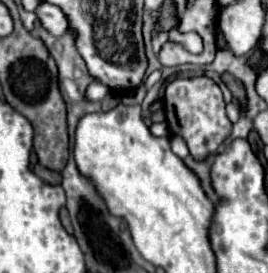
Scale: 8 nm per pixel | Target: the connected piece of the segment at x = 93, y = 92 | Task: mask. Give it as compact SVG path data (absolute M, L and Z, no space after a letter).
M90 83L90 85L86 87L84 99L86 99L86 101L102 101L102 99L104 99L108 93L110 93L110 89L102 87L100 83Z

